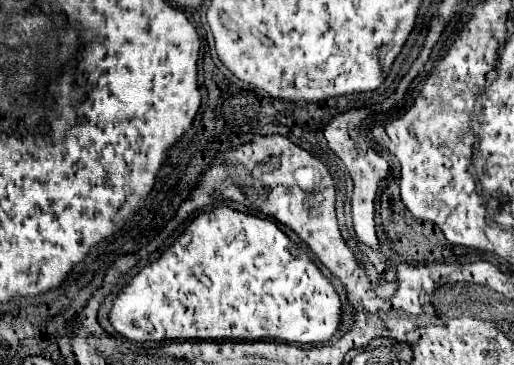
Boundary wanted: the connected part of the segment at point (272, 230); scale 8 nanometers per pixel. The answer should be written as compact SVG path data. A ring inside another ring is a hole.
M218 206L214 210L198 214L190 224L184 228L184 232L176 238L172 246L164 250L164 254L144 266L132 280L126 284L114 298L112 310L110 310L110 324L114 330L132 340L132 342L170 342L170 340L278 340L278 342L290 342L290 344L318 344L318 342L328 342L340 328L342 322L342 312L344 304L334 288L334 284L322 274L322 270L316 266L316 262L296 244L292 242L270 218L260 218L256 214L248 212L238 212L228 206Z

